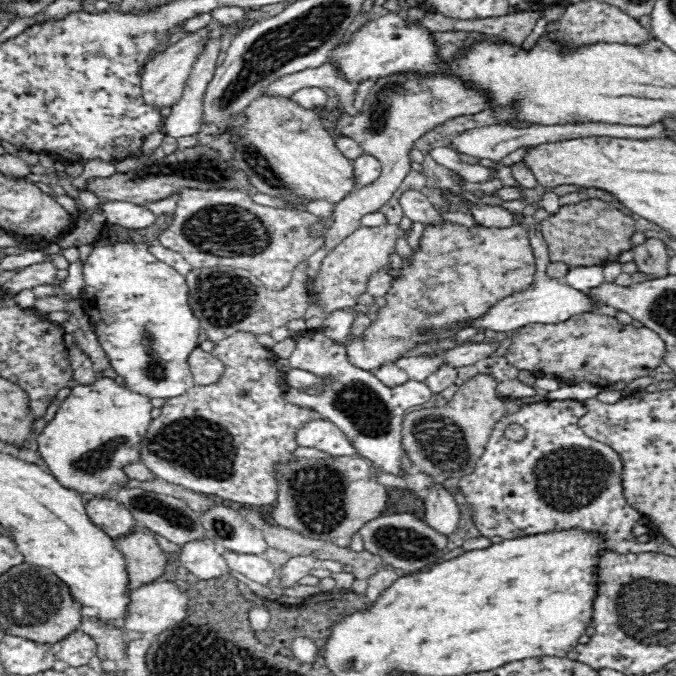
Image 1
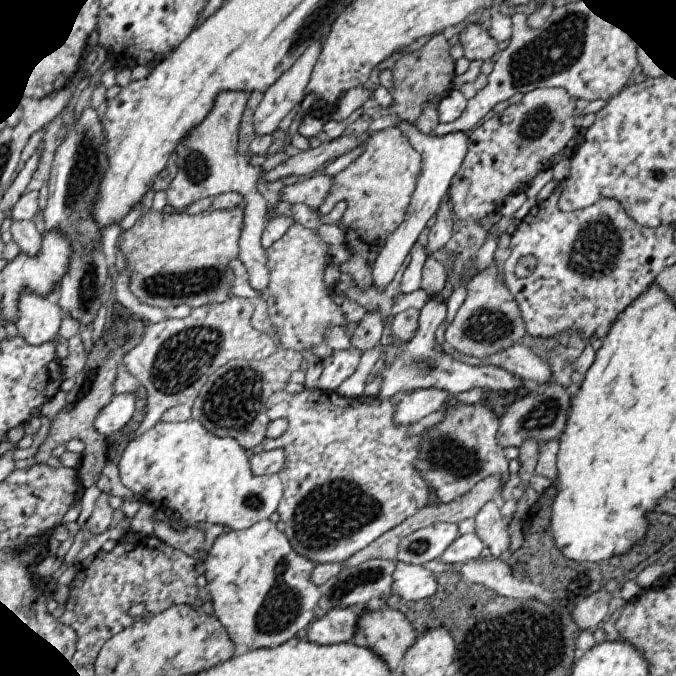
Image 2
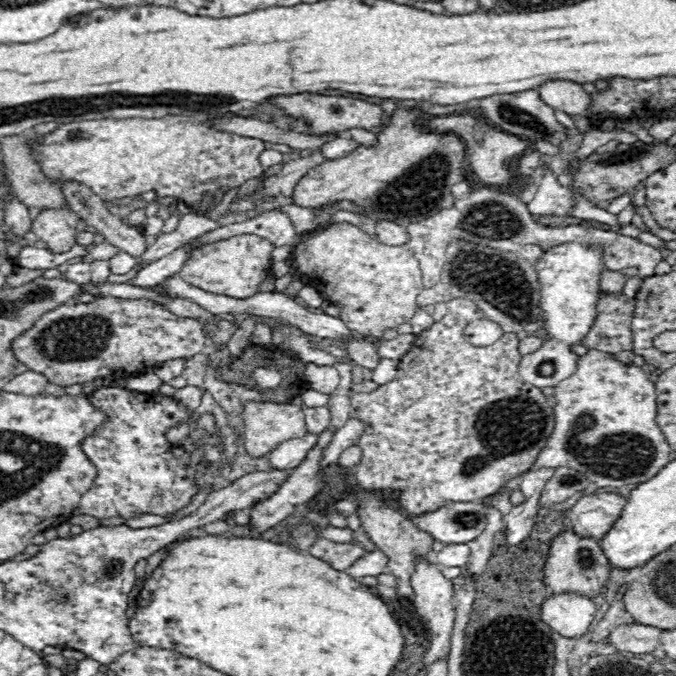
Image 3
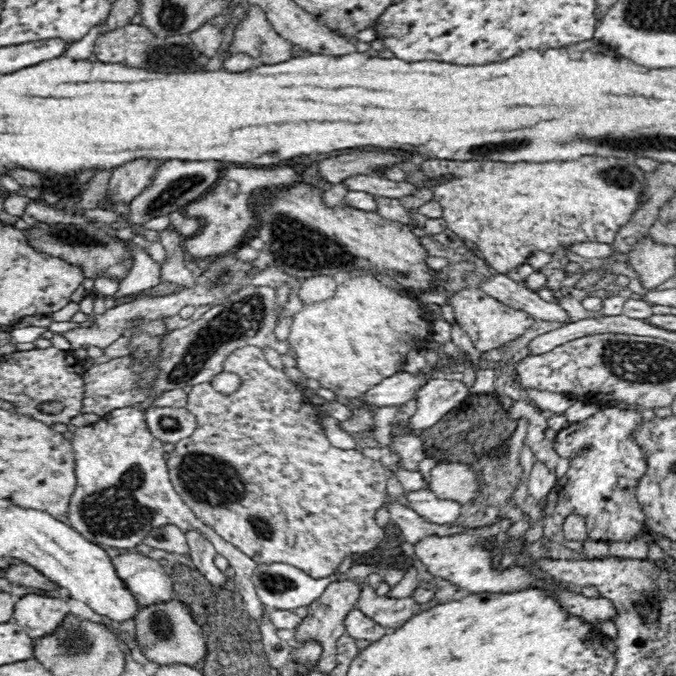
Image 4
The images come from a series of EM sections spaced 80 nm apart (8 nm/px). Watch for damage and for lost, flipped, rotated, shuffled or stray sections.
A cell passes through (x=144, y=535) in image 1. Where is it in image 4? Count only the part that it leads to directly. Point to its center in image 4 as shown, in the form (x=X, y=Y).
(x=170, y=634)

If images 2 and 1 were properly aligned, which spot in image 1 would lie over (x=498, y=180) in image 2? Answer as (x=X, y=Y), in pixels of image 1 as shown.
(x=562, y=359)

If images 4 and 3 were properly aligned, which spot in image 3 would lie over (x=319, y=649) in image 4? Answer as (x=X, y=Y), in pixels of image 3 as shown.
(x=417, y=583)

